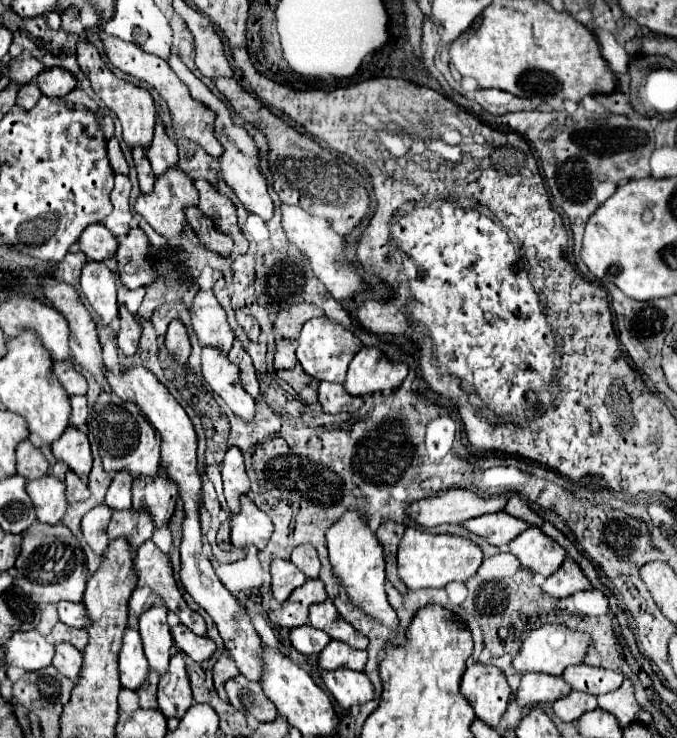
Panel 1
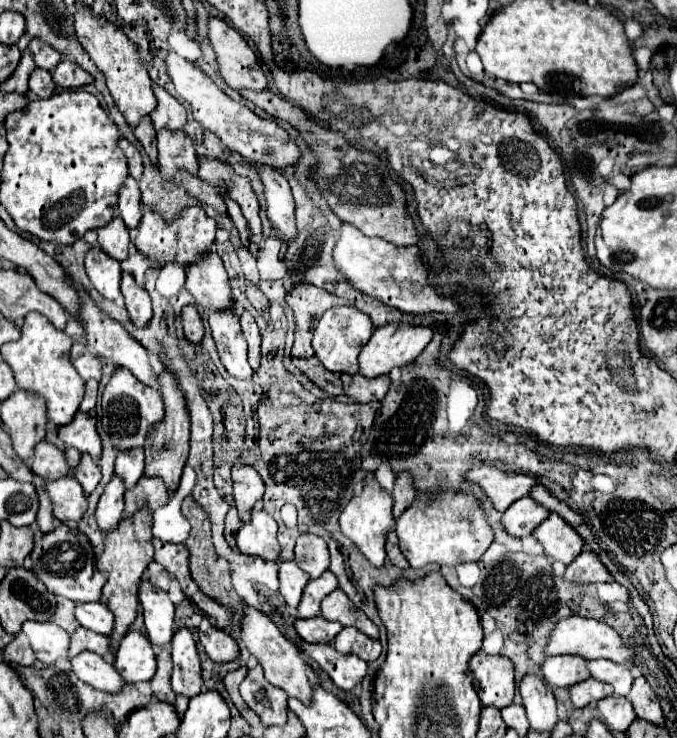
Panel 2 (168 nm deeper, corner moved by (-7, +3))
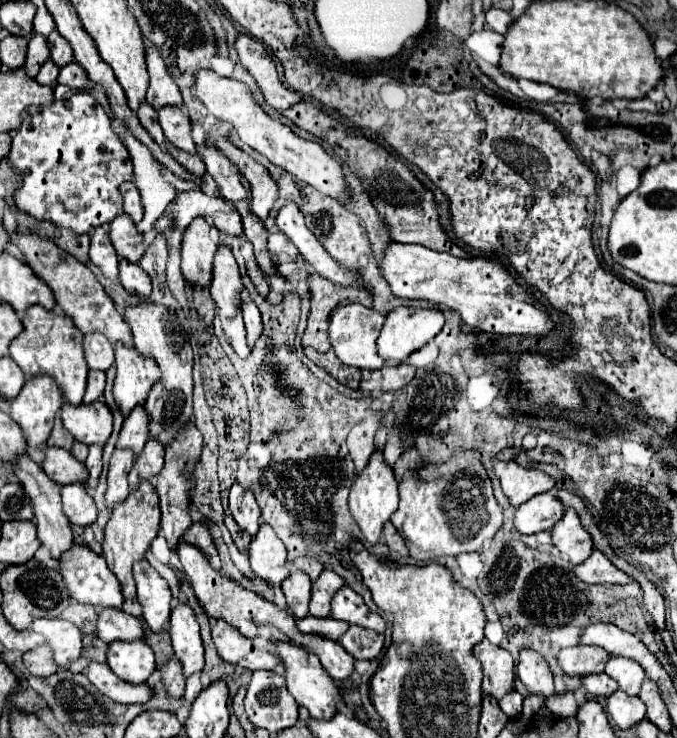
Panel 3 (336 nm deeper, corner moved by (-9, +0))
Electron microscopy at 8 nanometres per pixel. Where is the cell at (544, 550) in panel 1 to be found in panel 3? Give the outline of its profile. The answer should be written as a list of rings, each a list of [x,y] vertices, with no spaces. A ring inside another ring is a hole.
[[[566,509],[562,521],[558,521],[558,525],[554,525],[552,533],[552,545],[570,559],[572,565],[582,563],[584,559],[590,557],[592,553],[592,545],[590,545],[590,535],[584,531],[578,513],[574,509]]]

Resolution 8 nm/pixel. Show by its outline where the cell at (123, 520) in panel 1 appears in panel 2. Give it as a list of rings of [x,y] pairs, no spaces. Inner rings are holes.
[[[142,476],[140,482],[136,482],[130,490],[124,494],[126,500],[126,516],[132,516],[138,512],[144,504],[150,506],[150,512],[154,512],[158,506],[164,506],[168,502],[168,488],[160,478]]]

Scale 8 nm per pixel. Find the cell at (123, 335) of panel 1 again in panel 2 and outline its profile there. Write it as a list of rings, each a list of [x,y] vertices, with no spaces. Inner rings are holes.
[[[122,272],[122,294],[126,298],[126,308],[136,326],[144,326],[152,318],[152,304],[148,292],[136,284],[136,280],[128,274]]]

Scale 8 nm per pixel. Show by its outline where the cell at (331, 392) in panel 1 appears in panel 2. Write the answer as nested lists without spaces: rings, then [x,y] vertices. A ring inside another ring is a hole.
[[[342,374],[342,382],[344,382],[344,394],[356,402],[382,400],[390,386],[388,376],[366,378],[362,374]]]

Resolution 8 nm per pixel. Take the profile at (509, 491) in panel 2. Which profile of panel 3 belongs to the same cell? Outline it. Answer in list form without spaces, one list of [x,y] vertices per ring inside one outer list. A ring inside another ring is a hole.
[[[494,461],[494,473],[502,485],[504,495],[508,497],[510,505],[518,507],[524,501],[532,499],[538,493],[546,493],[554,489],[554,479],[550,479],[546,473],[536,469],[524,469],[518,463],[510,461]]]

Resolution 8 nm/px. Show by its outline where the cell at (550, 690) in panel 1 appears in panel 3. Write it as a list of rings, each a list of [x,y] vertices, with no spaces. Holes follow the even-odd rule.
[[[576,645],[576,647],[566,647],[558,653],[558,667],[570,677],[574,675],[586,677],[586,675],[602,673],[608,657],[610,653],[606,653],[600,647]]]

